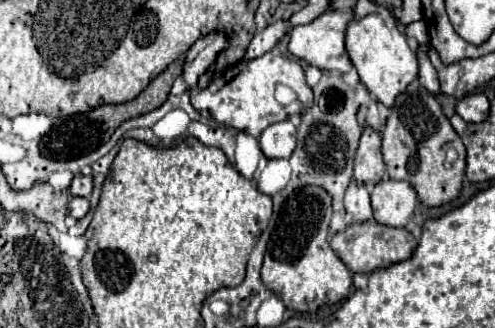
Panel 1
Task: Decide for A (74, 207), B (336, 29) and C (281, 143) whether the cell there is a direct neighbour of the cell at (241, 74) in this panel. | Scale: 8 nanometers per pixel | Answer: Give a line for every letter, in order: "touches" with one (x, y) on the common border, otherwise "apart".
A: apart
B: touches (298, 59)
C: touches (268, 126)

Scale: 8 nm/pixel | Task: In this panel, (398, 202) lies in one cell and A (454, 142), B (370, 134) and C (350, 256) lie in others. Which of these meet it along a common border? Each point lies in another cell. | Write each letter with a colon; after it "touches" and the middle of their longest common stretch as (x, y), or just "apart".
A: touches (408, 182)
B: touches (378, 181)
C: touches (388, 224)

